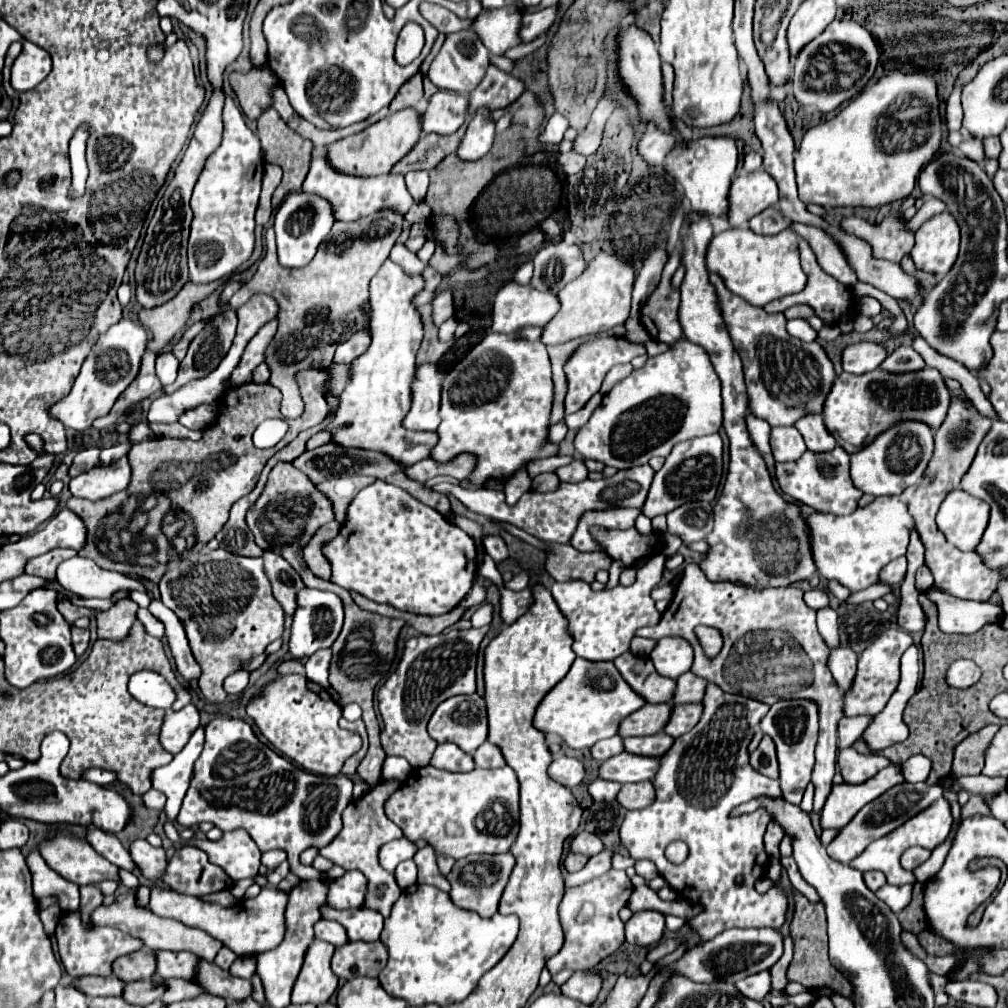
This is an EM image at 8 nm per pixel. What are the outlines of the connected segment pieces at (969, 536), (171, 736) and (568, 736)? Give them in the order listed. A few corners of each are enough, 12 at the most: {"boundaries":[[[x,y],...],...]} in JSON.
{"boundaries":[[[962,489],[948,493],[938,529],[960,551],[974,551],[990,507]],[[196,705],[166,711],[160,741],[180,753],[200,725]],[[578,657],[534,727],[572,749],[614,737],[646,699]]]}

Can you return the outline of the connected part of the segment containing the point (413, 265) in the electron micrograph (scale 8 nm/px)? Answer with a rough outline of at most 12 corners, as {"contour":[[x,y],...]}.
{"contour":[[396,243],[390,259],[406,273],[418,275],[424,263],[404,243]]}

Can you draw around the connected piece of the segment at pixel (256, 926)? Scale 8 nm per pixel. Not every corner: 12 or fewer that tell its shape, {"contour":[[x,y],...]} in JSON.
{"contour":[[150,885],[148,909],[238,957],[276,949],[288,893],[264,887],[232,907]]}

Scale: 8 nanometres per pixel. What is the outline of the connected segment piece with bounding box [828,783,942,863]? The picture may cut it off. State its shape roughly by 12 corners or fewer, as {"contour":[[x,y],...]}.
{"contour":[[902,783],[862,807],[828,845],[850,863],[874,839],[942,797],[940,785]]}

